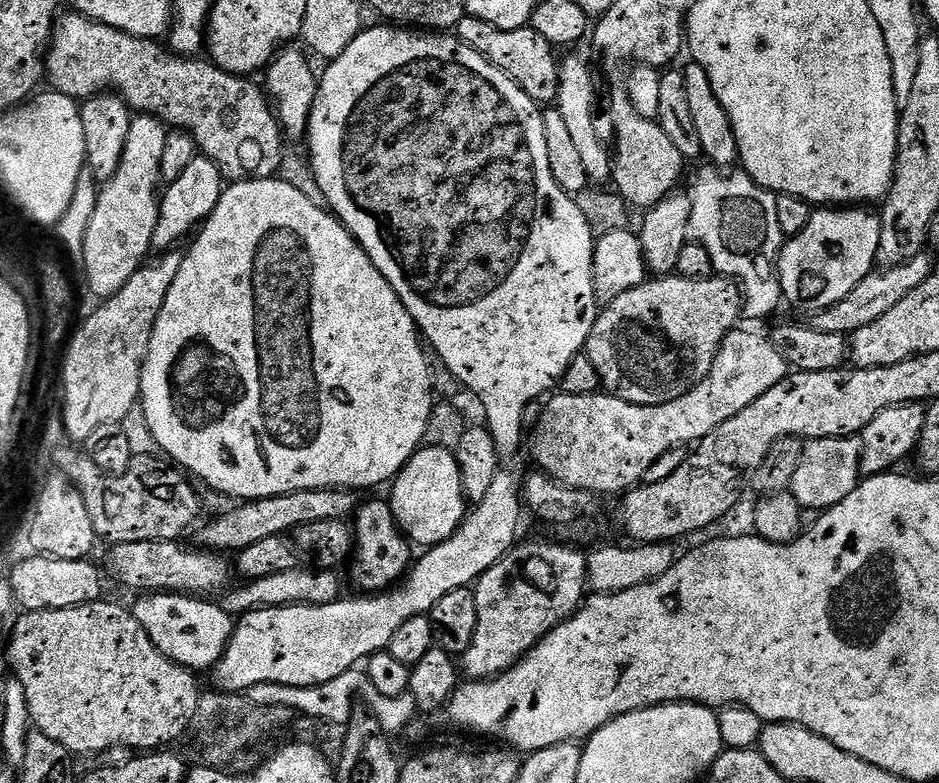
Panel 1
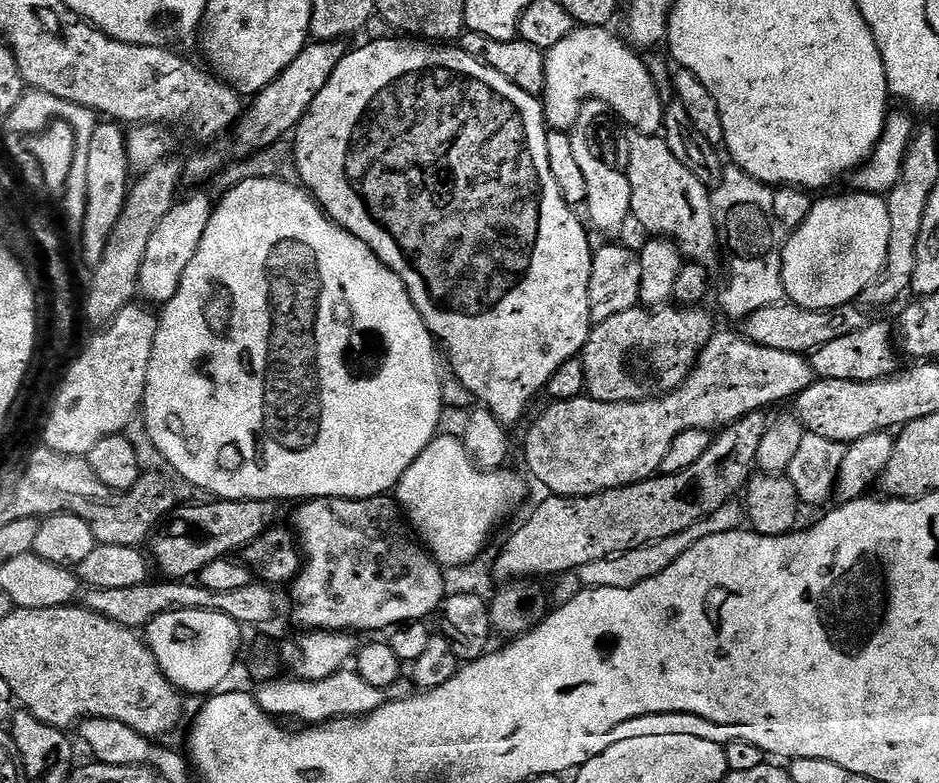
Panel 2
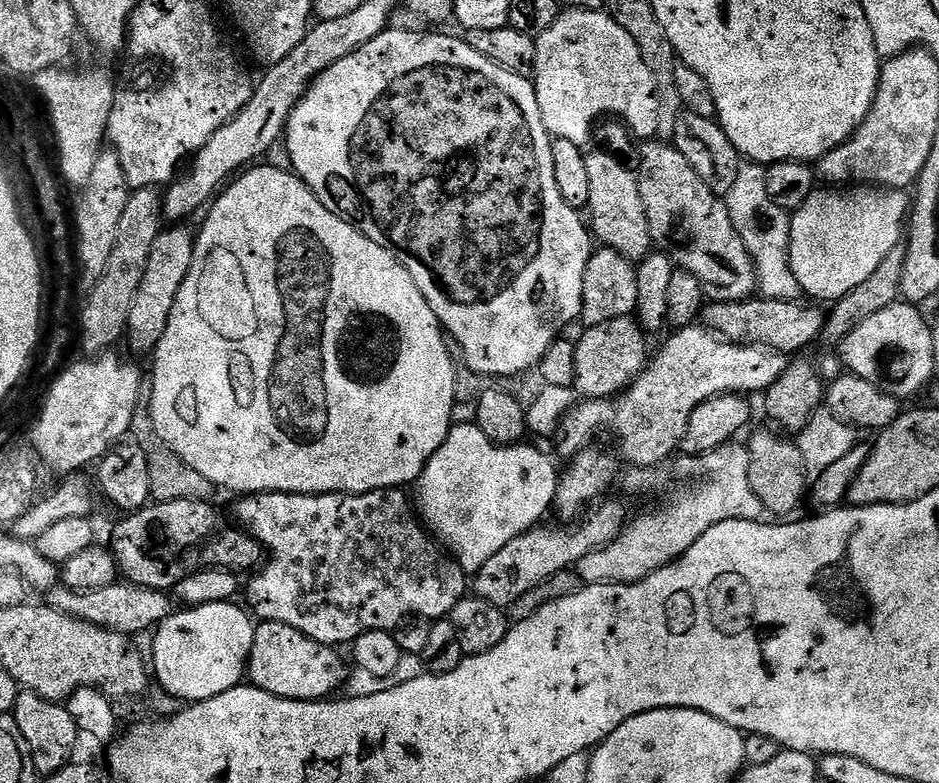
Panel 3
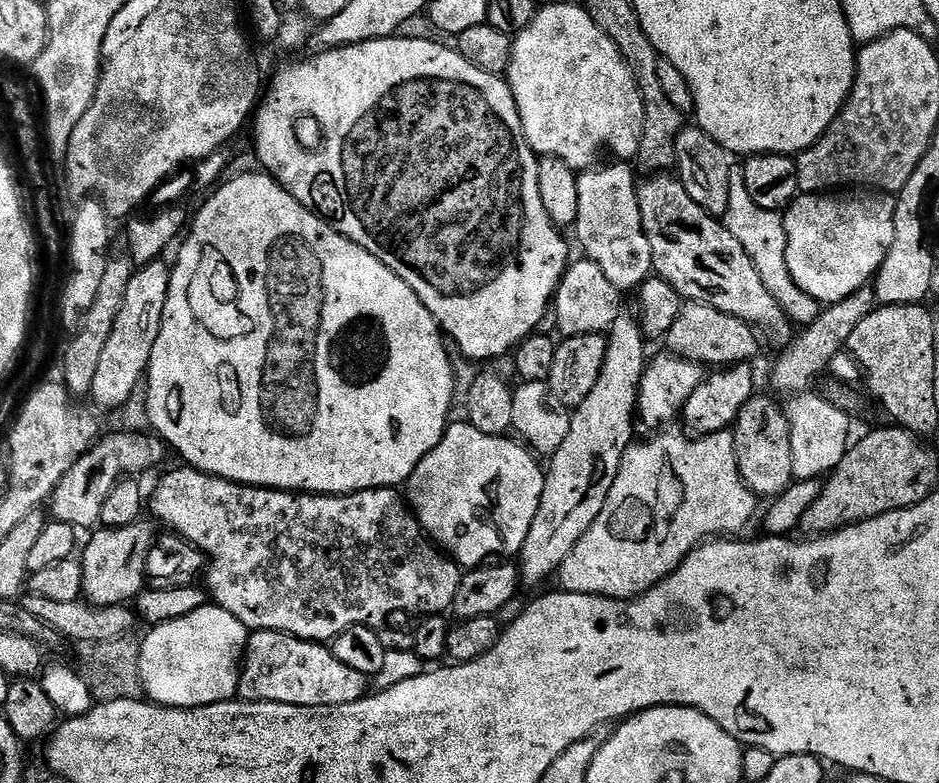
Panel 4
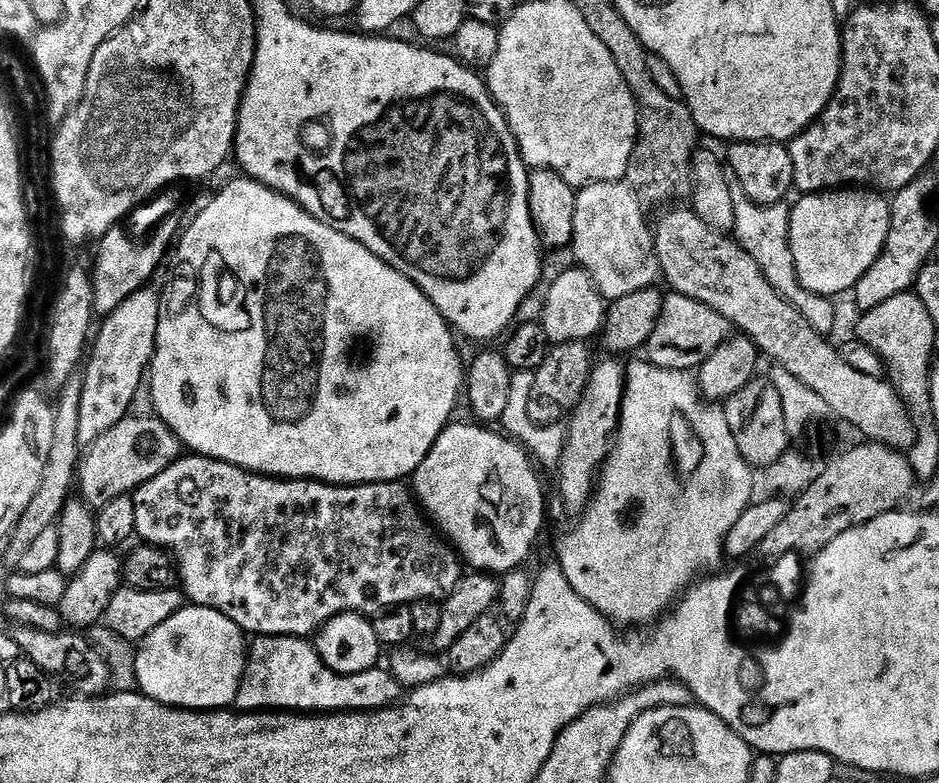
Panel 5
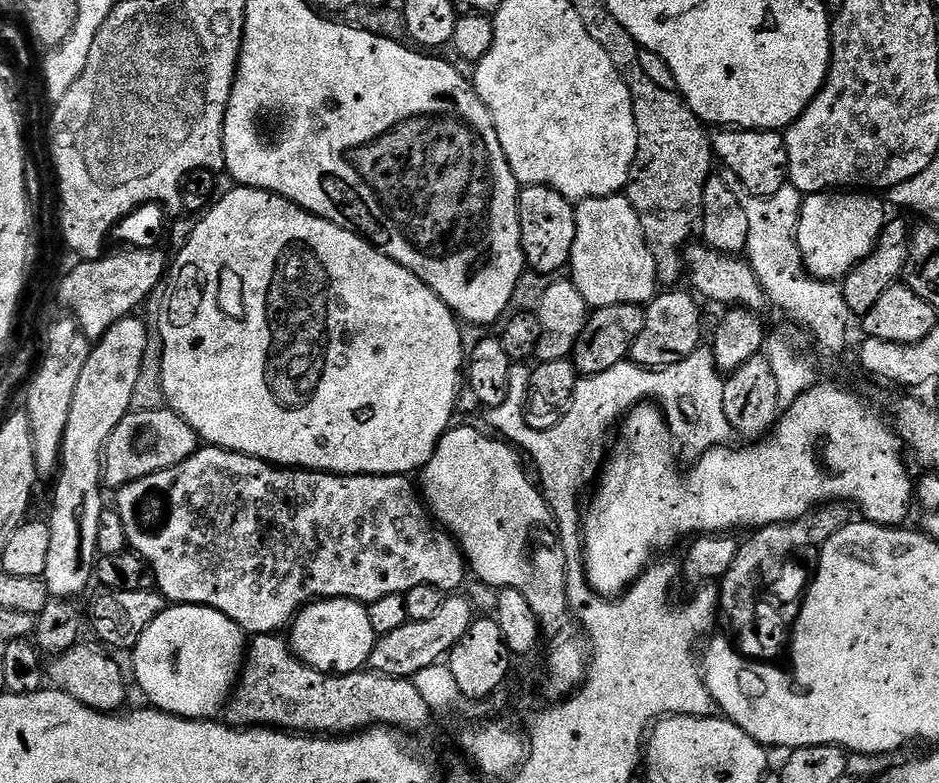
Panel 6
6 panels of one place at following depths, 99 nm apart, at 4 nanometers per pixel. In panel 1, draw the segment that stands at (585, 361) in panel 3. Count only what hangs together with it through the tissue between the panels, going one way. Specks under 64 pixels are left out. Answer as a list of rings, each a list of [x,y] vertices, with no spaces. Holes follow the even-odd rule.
[[[675,274],[652,278],[634,290],[626,290],[626,294],[618,294],[614,302],[599,309],[590,330],[586,354],[590,362],[594,362],[594,370],[598,370],[598,378],[607,395],[638,406],[665,404],[682,398],[702,383],[706,374],[710,374],[710,366],[714,366],[722,342],[741,320],[742,292],[727,278],[687,280]]]

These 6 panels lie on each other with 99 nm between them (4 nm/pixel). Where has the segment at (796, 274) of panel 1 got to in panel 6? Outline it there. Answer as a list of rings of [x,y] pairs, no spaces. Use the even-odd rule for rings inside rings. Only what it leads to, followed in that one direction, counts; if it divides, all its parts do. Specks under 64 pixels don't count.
[[[829,190],[809,193],[800,208],[796,241],[804,266],[818,280],[839,281],[872,252],[888,214],[880,199],[862,190]]]

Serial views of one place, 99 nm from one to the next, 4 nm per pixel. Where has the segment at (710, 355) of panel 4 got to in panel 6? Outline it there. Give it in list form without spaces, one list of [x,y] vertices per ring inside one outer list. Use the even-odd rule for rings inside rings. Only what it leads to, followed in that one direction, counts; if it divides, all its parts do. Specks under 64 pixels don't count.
[[[680,292],[677,296],[657,294],[652,297],[644,308],[642,334],[634,338],[634,346],[630,353],[633,364],[650,369],[669,368],[672,364],[682,362],[682,358],[694,354],[694,350],[701,347],[700,335],[704,332],[704,324],[700,321],[700,308],[696,305],[697,297],[692,296]]]

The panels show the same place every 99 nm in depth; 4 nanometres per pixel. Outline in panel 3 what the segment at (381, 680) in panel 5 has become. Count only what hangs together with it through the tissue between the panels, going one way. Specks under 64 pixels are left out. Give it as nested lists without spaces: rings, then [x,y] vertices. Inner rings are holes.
[[[264,622],[256,628],[256,637],[252,639],[246,676],[251,687],[271,696],[321,702],[329,699],[340,684],[340,656],[336,652],[339,651],[314,642],[285,624]]]

